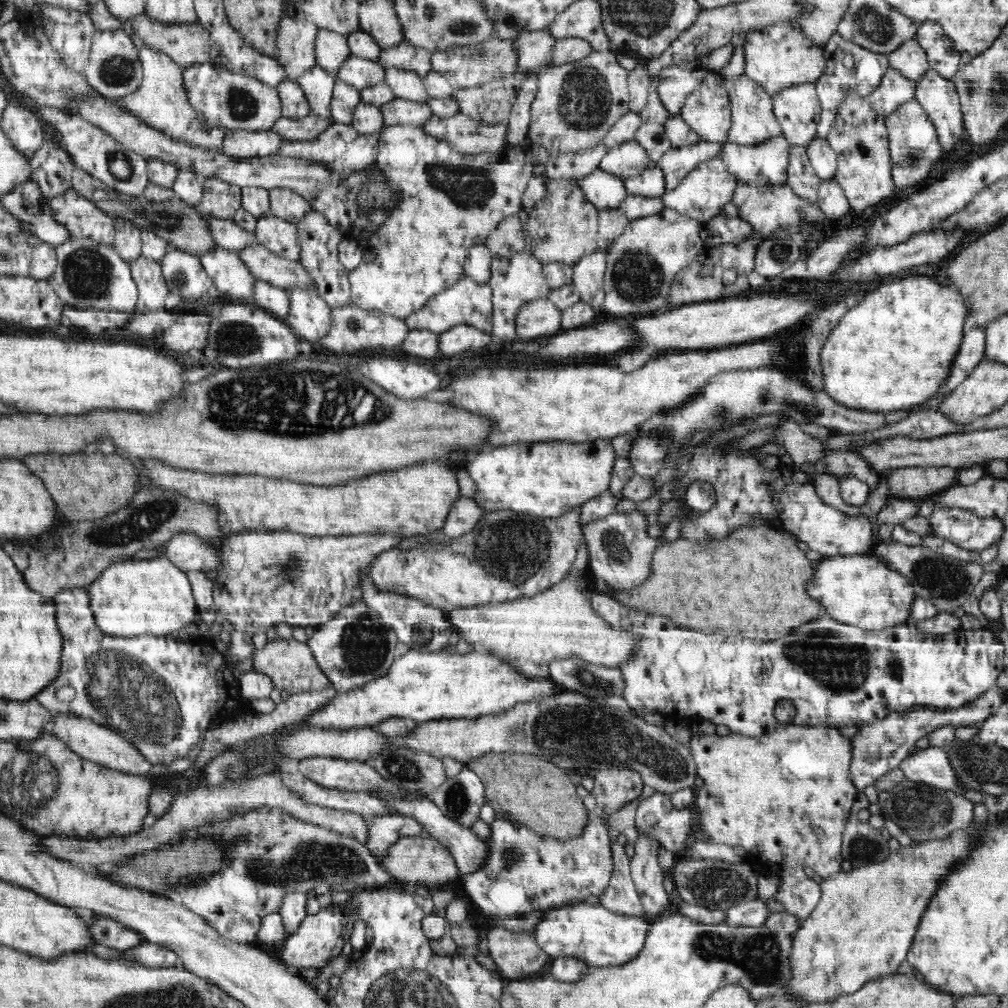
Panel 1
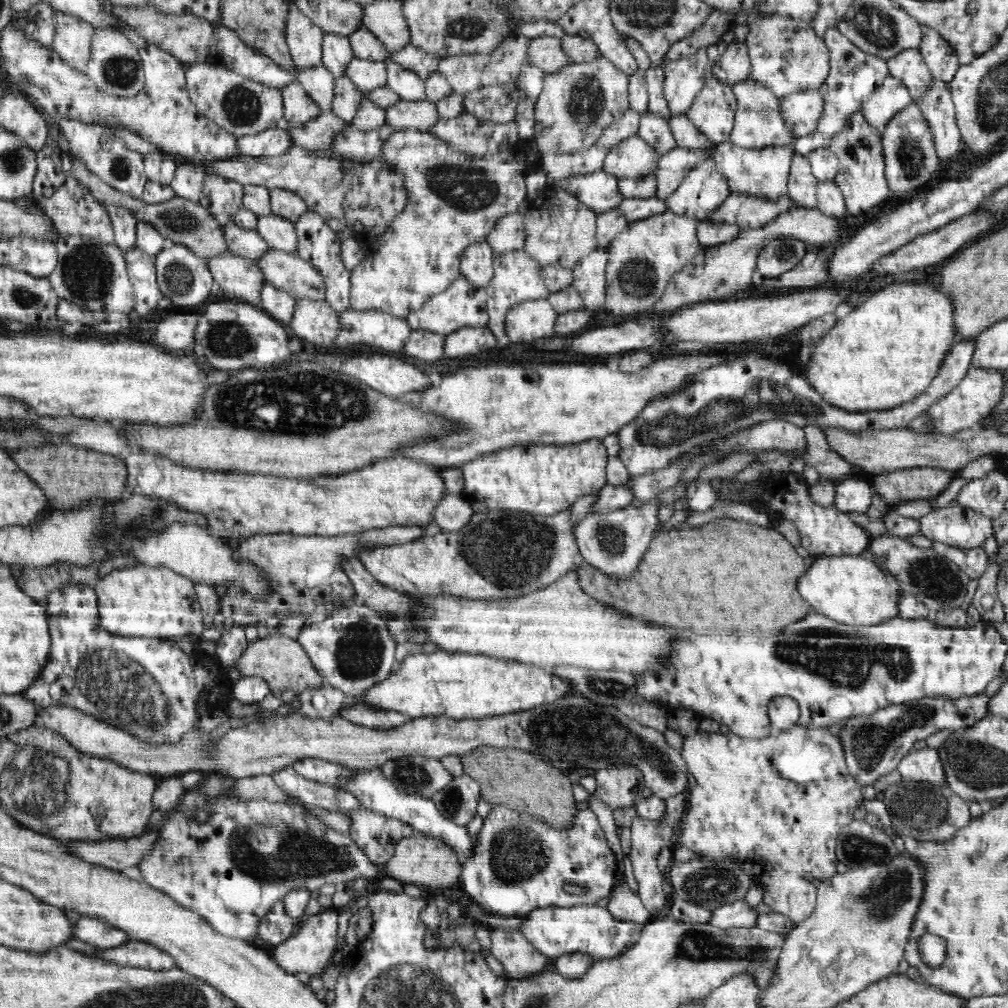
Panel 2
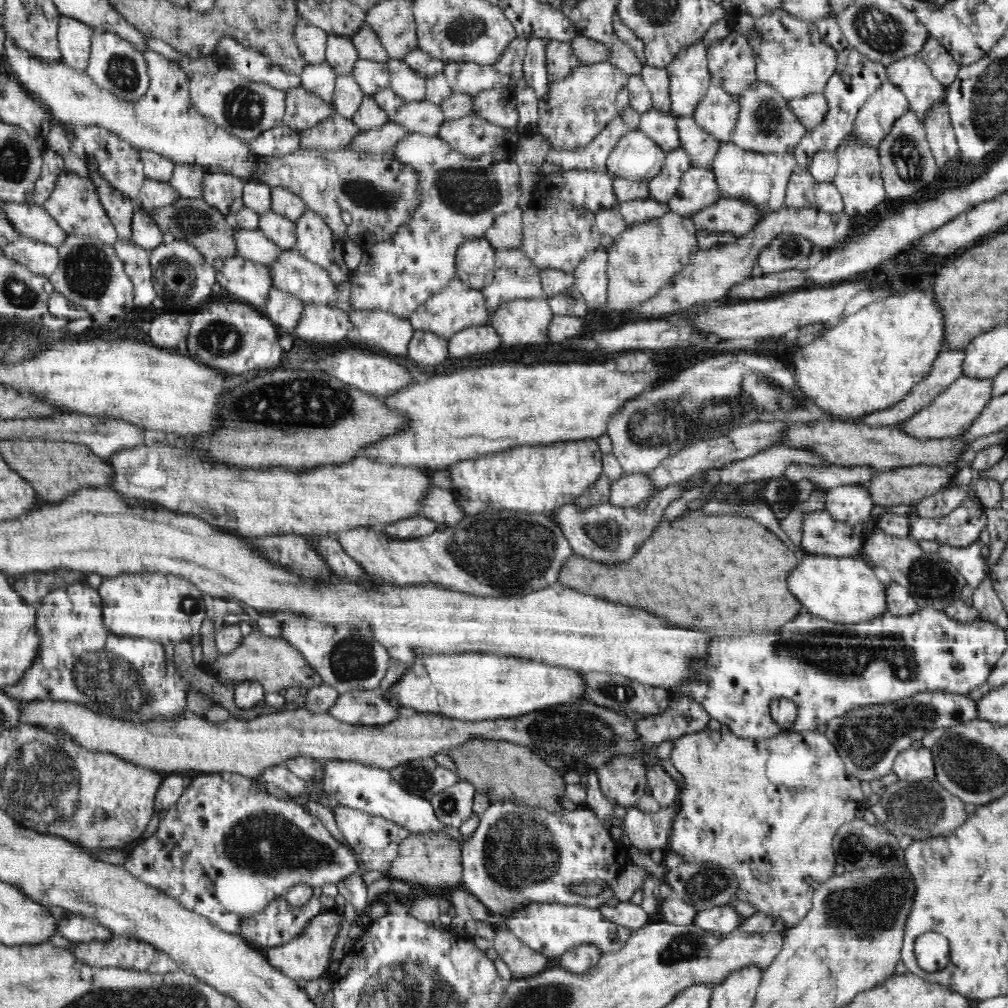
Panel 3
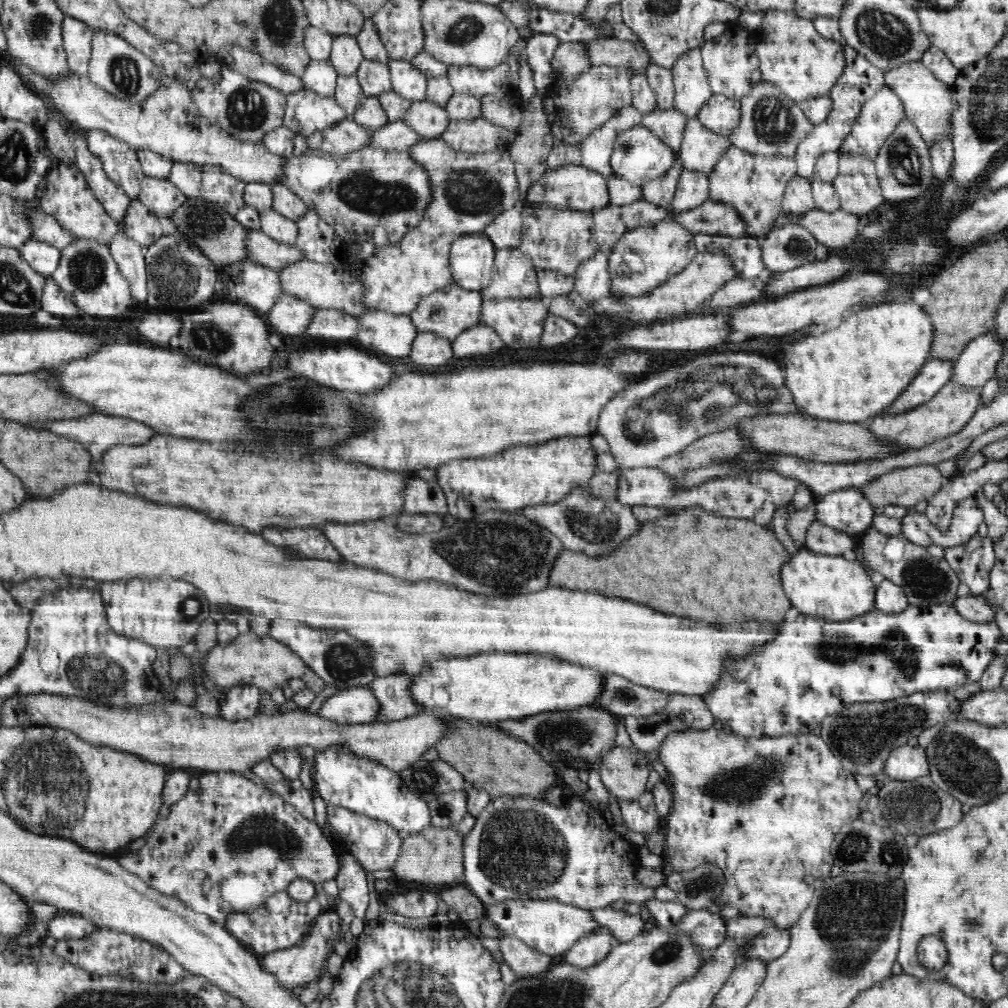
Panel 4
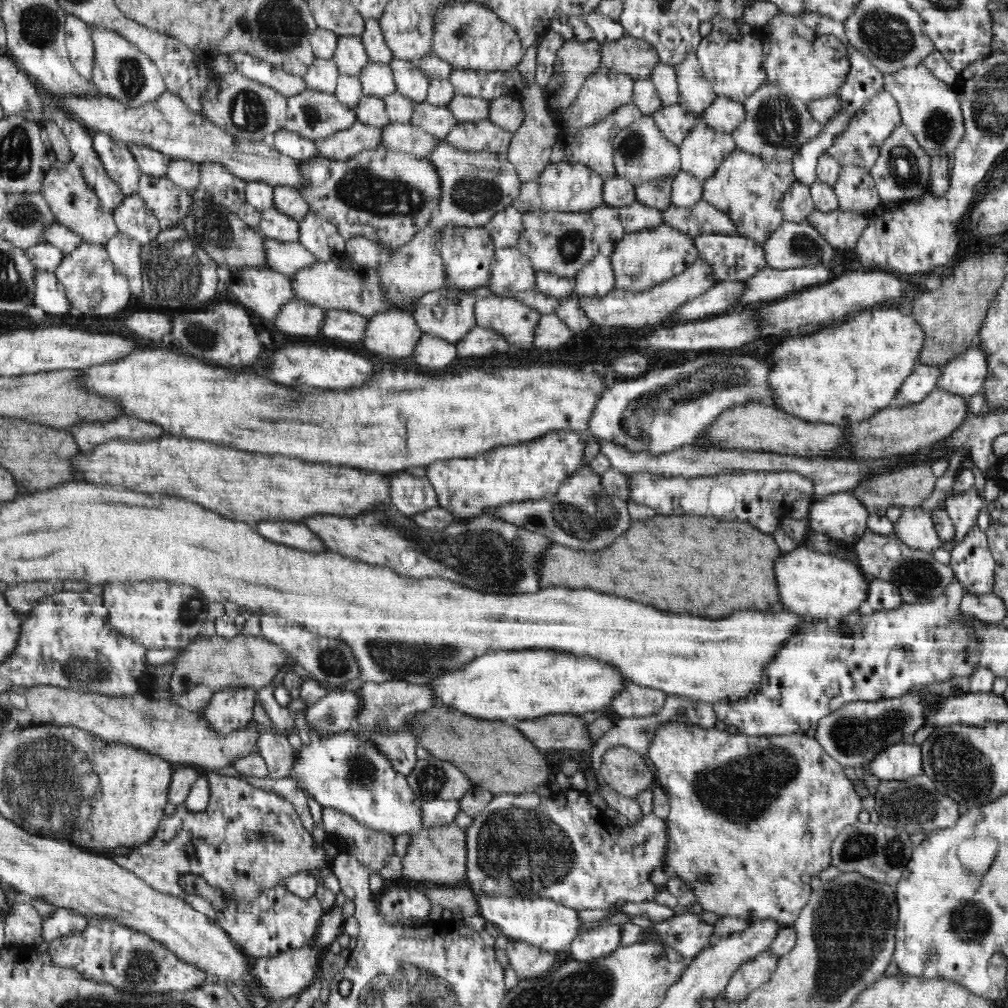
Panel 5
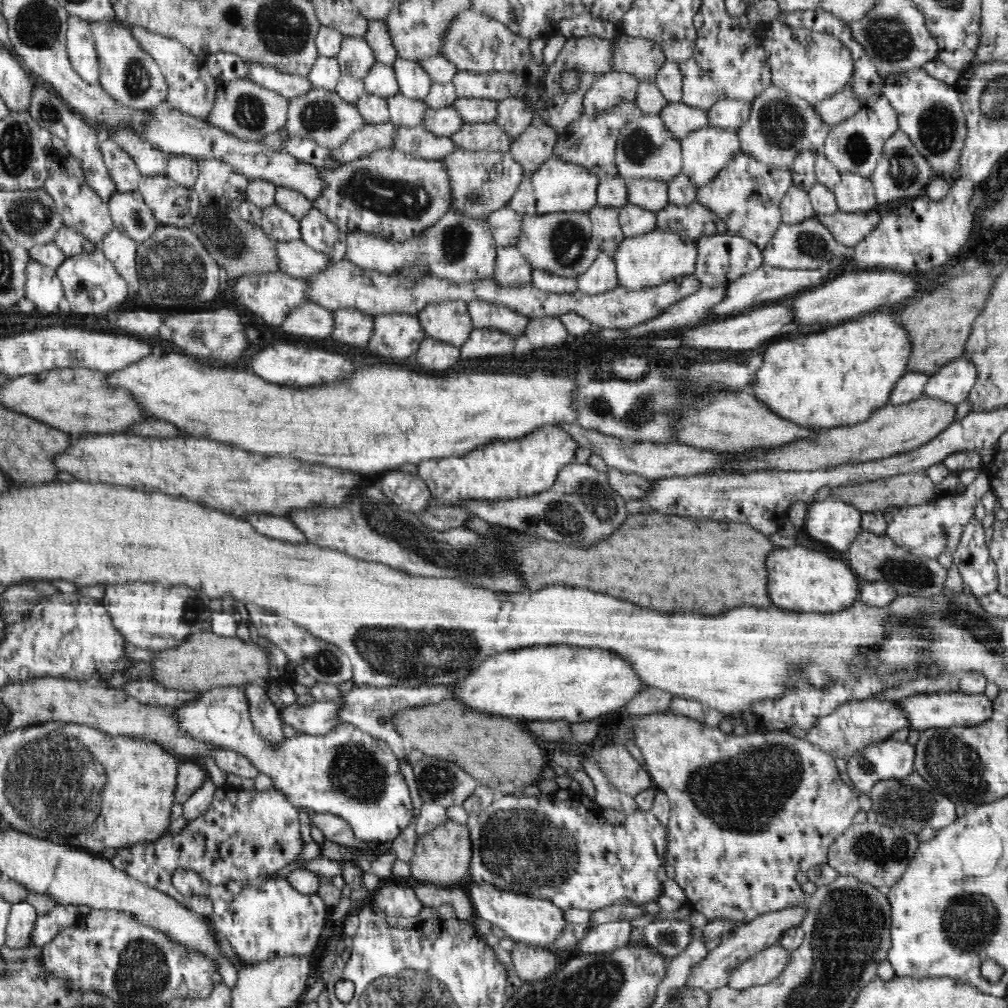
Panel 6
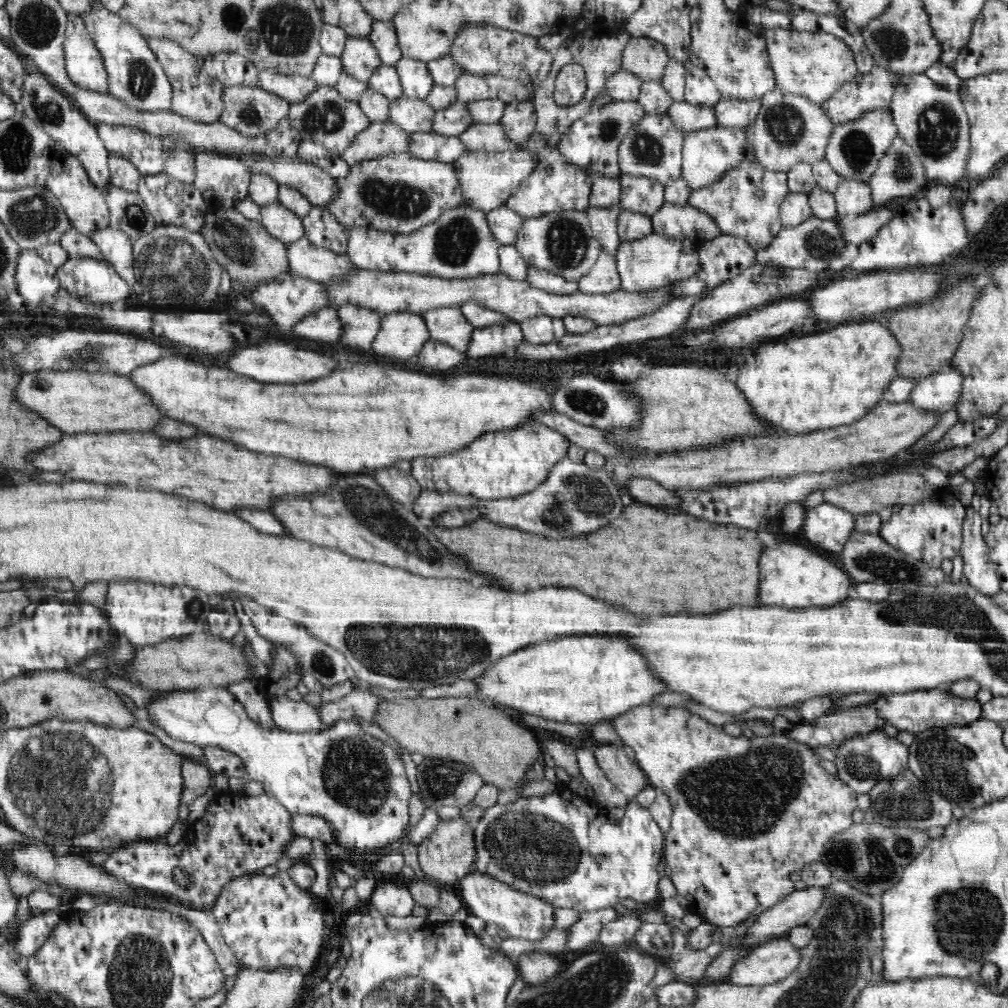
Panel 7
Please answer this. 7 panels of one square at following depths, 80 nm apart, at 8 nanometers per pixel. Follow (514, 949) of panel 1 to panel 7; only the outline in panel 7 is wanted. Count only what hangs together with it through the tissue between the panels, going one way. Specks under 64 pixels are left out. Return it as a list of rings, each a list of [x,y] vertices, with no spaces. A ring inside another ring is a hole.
[[[528,952],[522,954],[516,962],[520,978],[525,983],[544,983],[560,971],[560,964],[552,954]]]

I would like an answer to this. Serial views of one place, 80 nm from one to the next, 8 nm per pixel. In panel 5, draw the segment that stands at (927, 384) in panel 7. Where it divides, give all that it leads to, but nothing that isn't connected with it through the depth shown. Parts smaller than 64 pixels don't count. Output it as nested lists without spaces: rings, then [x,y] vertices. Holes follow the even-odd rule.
[[[974,342],[944,367],[936,388],[945,389],[956,396],[974,396],[989,375],[988,363],[989,357],[985,356],[985,349]]]

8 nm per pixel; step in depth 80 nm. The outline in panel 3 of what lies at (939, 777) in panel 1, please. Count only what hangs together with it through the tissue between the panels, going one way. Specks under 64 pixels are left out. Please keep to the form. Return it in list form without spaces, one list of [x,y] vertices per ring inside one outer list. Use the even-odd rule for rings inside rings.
[[[910,746],[896,755],[893,771],[898,775],[899,780],[909,782],[918,780],[936,781],[934,763],[929,748],[914,749],[914,747]]]

